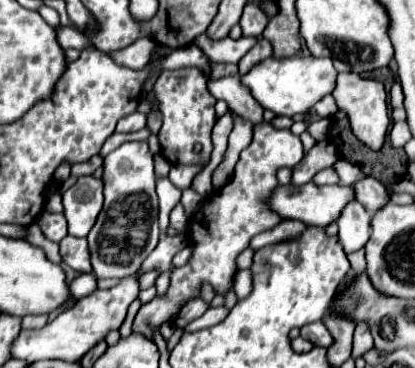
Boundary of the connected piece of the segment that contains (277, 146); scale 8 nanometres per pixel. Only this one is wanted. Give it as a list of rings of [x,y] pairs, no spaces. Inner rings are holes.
[[[270,122],[254,124],[252,142],[246,150],[242,150],[232,180],[218,192],[208,196],[190,220],[188,228],[192,254],[188,262],[180,268],[172,268],[170,286],[164,296],[142,304],[132,324],[134,334],[144,334],[148,340],[154,340],[154,334],[164,322],[174,322],[186,302],[200,298],[200,290],[206,282],[214,288],[216,294],[234,290],[234,276],[238,272],[236,258],[250,246],[250,240],[256,234],[272,230],[284,220],[268,206],[268,198],[272,198],[278,186],[278,170],[294,168],[296,162],[302,160],[302,156],[302,142],[296,134],[292,134],[290,130],[278,130]]]

